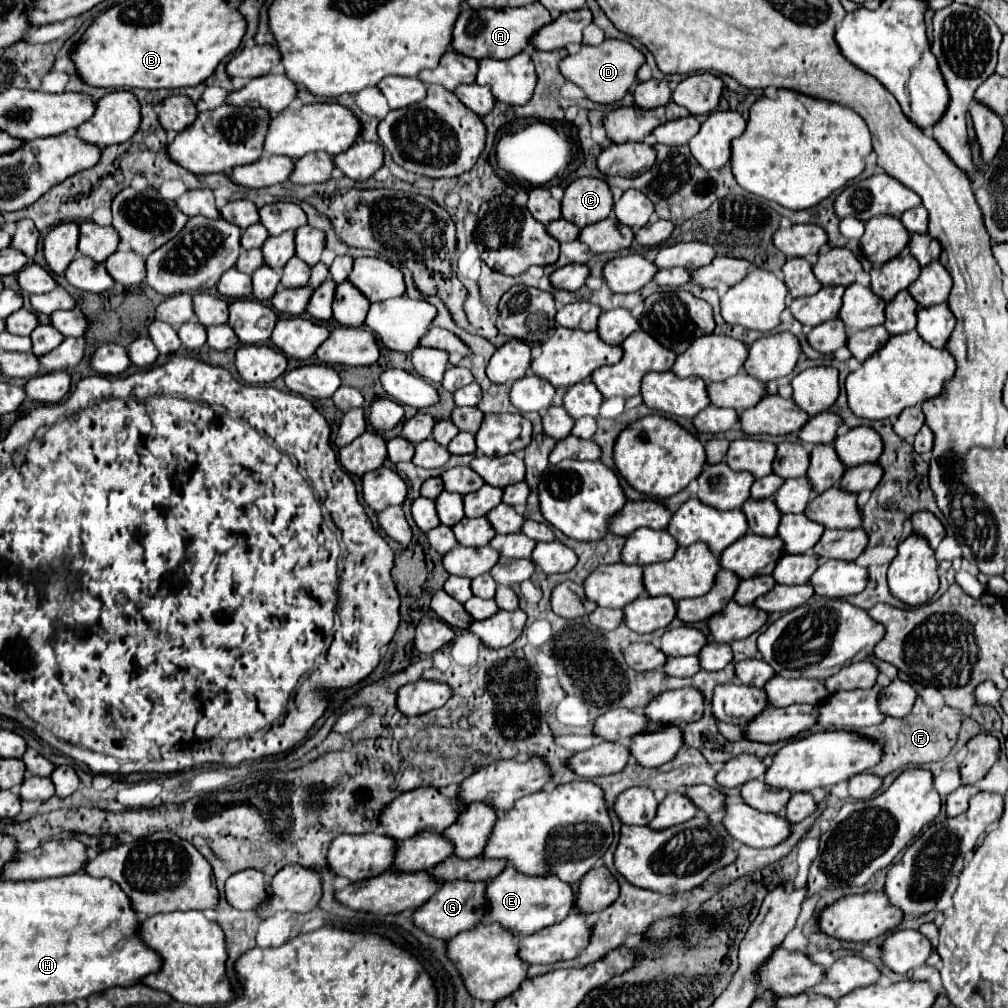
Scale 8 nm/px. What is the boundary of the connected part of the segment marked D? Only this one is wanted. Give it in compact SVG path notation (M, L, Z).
M605 39L601 45L595 47L581 45L581 49L575 55L567 55L559 63L559 67L565 79L579 85L591 101L601 105L611 105L611 103L619 103L627 95L629 87L637 81L637 71L643 63L645 63L645 55L631 43L621 39Z

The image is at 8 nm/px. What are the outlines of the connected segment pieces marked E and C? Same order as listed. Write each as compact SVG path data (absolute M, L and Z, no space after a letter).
M507 867L499 877L491 879L491 883L487 885L491 909L489 917L483 919L483 923L501 923L503 927L519 935L531 935L563 921L575 907L575 891L575 883L563 883L555 879L555 875L519 875L519 871L511 871L511 867Z
M583 177L575 179L565 189L561 205L563 205L563 219L577 217L569 221L579 227L587 227L609 217L609 213L613 211L613 195L603 179Z

